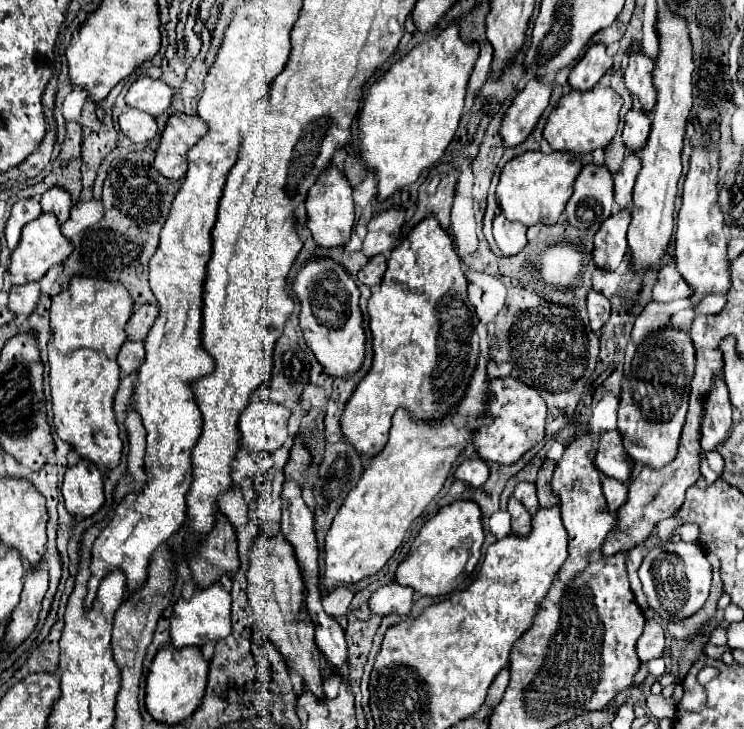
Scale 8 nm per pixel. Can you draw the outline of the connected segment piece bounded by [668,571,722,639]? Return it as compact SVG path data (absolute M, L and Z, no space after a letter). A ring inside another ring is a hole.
M716 571L714 581L712 581L712 589L710 589L710 597L704 603L704 607L688 619L682 619L678 623L670 623L668 635L674 637L674 639L694 639L702 631L702 627L716 615L720 597L722 597L722 579L720 579L720 573Z

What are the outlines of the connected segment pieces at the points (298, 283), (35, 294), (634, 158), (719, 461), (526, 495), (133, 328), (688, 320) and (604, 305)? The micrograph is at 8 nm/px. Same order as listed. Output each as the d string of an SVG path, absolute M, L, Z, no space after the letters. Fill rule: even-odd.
M332 259L306 263L294 279L294 291L300 299L300 327L306 345L330 377L352 377L360 371L366 357L366 333L358 307L360 291L342 265Z
M24 283L10 289L10 311L16 317L30 317L38 305L40 285L38 283Z
M628 155L622 169L614 175L614 201L620 209L632 205L632 189L640 171L640 155Z
M710 451L710 453L706 453L706 457L708 457L708 463L710 463L710 469L720 477L724 473L724 459L722 459L722 455L718 451Z
M518 483L514 497L526 507L530 515L536 515L538 511L538 499L536 499L536 485L534 483Z
M140 305L132 313L130 321L126 323L128 339L130 341L144 341L148 331L150 331L150 327L156 321L156 317L158 317L158 305Z
M692 308L680 311L678 314L672 317L673 325L683 324L686 329L690 330L692 322L695 318L695 312Z
M590 291L586 299L586 307L588 307L588 317L590 317L590 327L594 333L598 333L610 317L610 301L602 293Z

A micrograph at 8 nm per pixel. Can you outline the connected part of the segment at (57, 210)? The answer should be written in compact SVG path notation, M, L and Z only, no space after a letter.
M52 187L48 189L42 199L40 199L40 205L42 205L42 211L44 213L54 213L58 217L58 223L62 225L68 217L70 217L70 195L68 191L64 191L62 187Z

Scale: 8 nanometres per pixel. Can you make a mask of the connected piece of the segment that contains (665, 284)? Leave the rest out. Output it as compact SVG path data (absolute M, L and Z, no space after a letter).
M664 265L658 271L658 283L654 287L654 301L670 303L678 297L688 297L688 285L674 265Z

